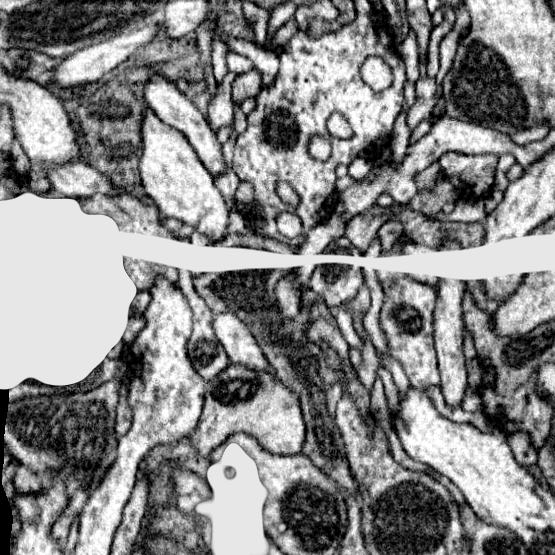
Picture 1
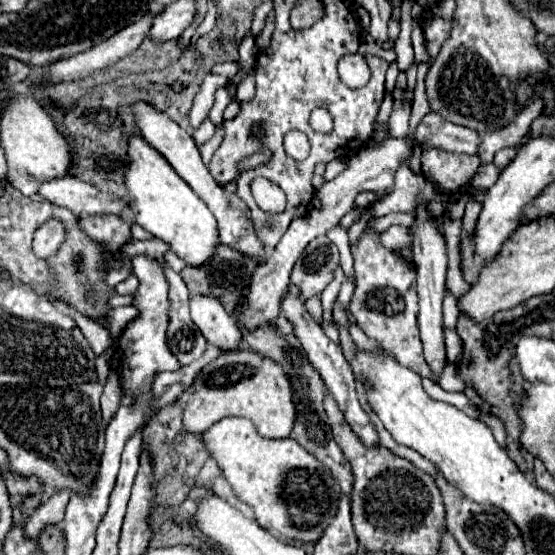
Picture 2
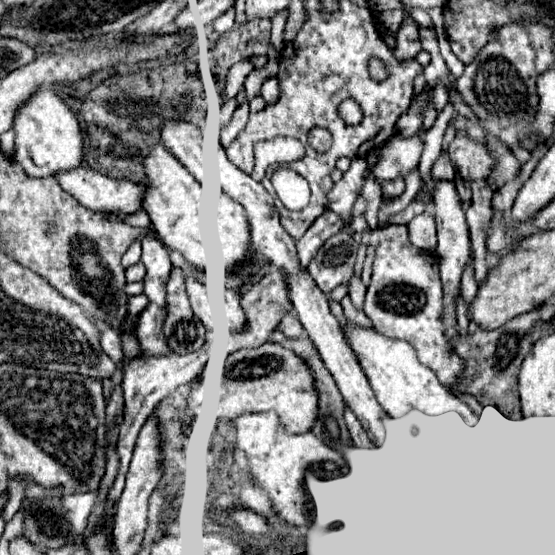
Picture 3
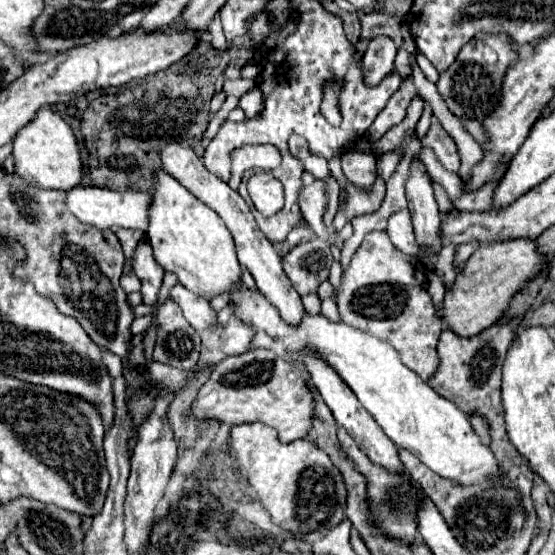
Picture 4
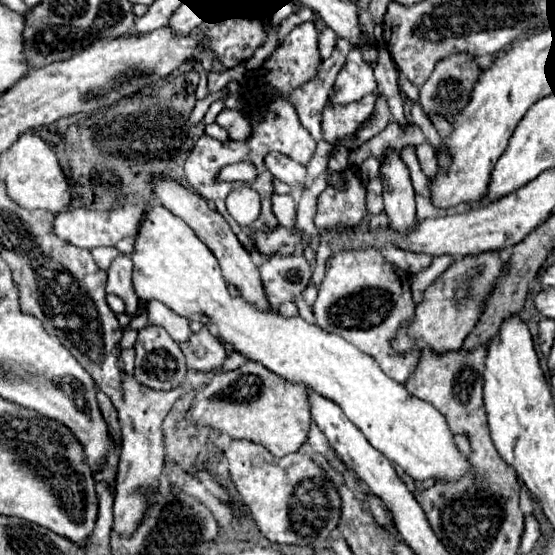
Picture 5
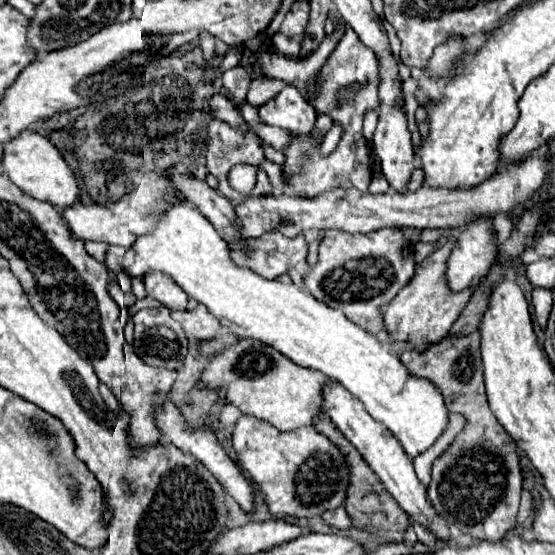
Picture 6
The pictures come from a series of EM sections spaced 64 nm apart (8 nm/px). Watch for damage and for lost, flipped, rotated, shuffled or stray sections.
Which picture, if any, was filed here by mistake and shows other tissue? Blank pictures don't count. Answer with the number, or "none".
none

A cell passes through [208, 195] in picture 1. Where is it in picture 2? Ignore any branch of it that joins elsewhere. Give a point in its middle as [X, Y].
[161, 202]

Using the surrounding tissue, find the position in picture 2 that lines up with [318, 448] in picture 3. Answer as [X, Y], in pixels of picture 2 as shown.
[304, 454]

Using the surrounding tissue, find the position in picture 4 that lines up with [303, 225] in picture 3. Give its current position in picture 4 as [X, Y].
[280, 231]

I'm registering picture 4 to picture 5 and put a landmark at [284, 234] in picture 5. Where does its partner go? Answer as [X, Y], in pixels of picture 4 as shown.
[304, 221]

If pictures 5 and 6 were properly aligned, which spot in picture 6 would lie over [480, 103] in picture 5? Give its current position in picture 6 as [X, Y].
[479, 76]

